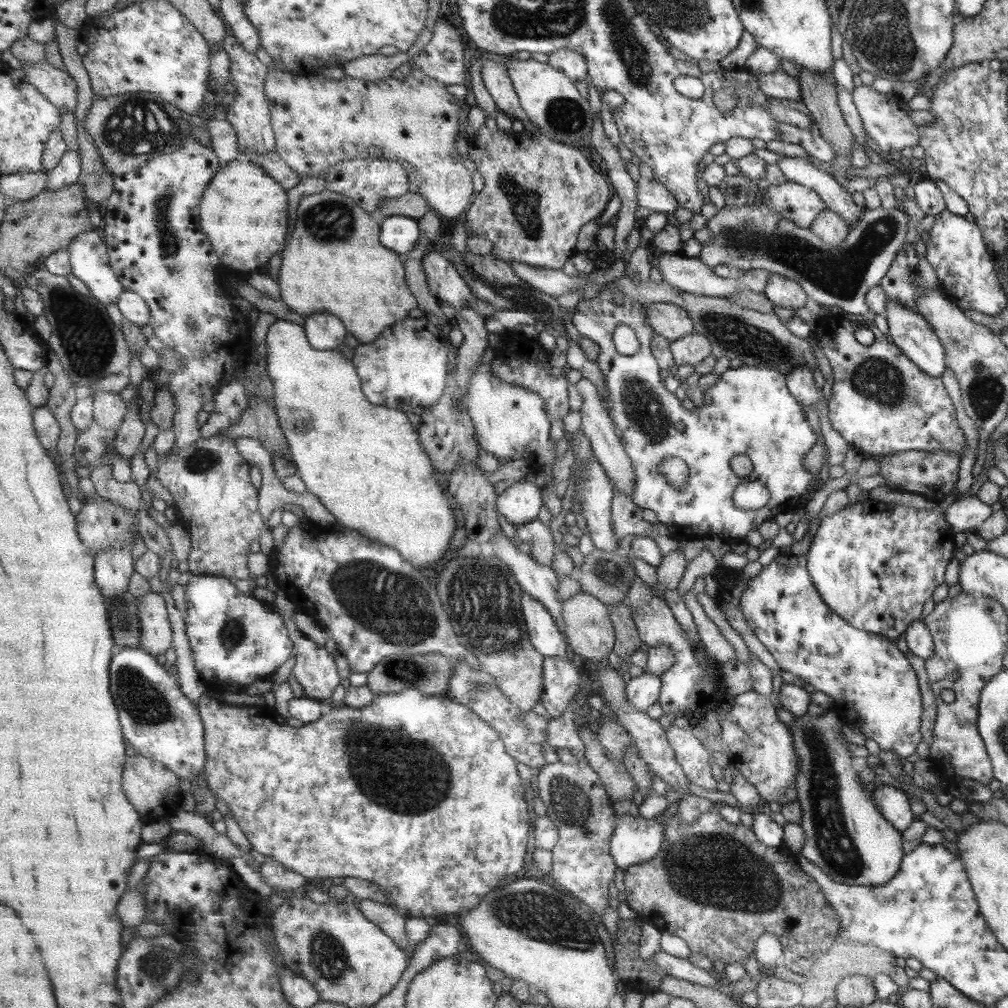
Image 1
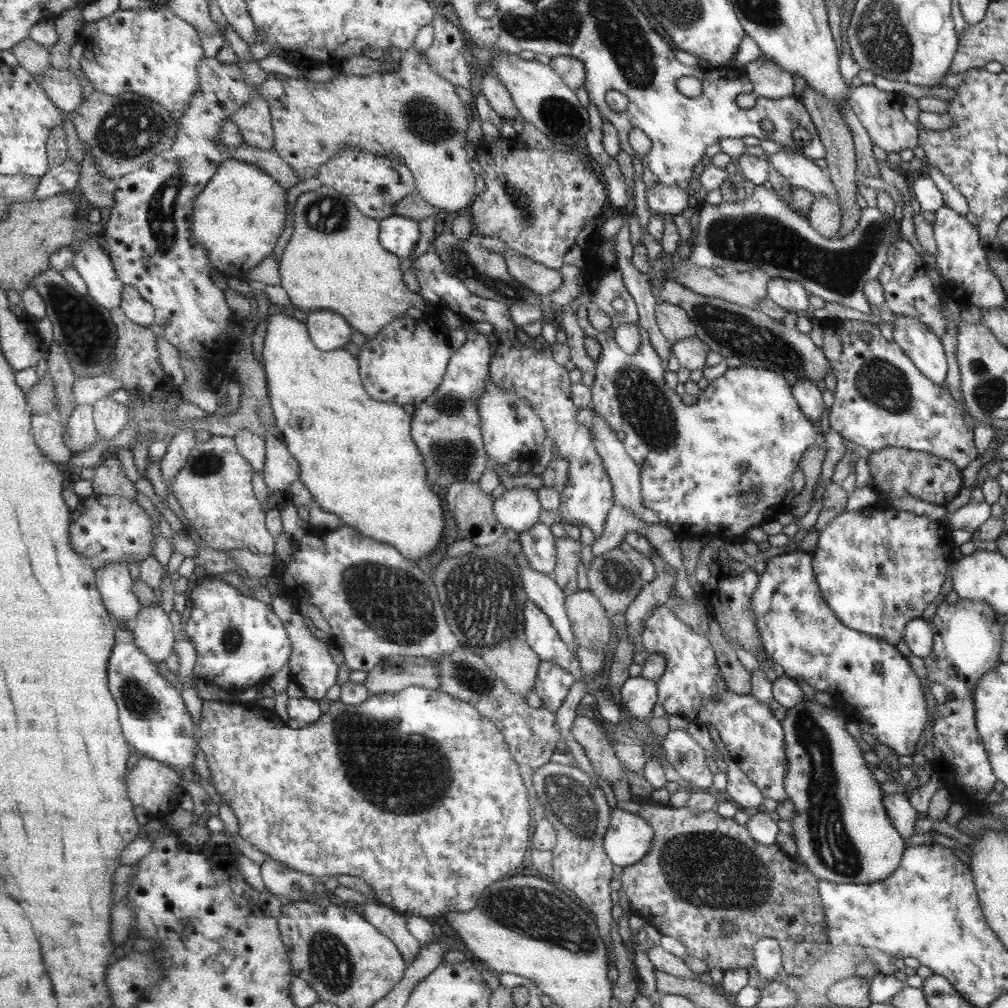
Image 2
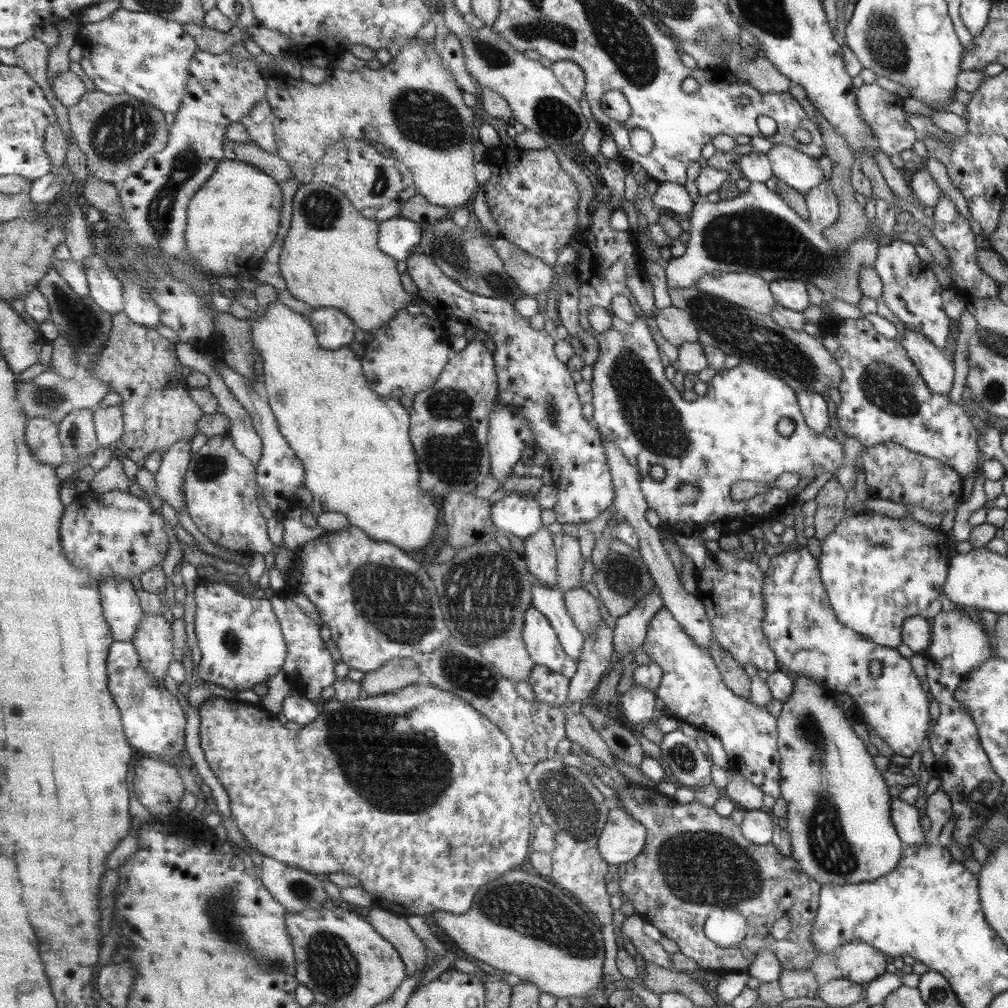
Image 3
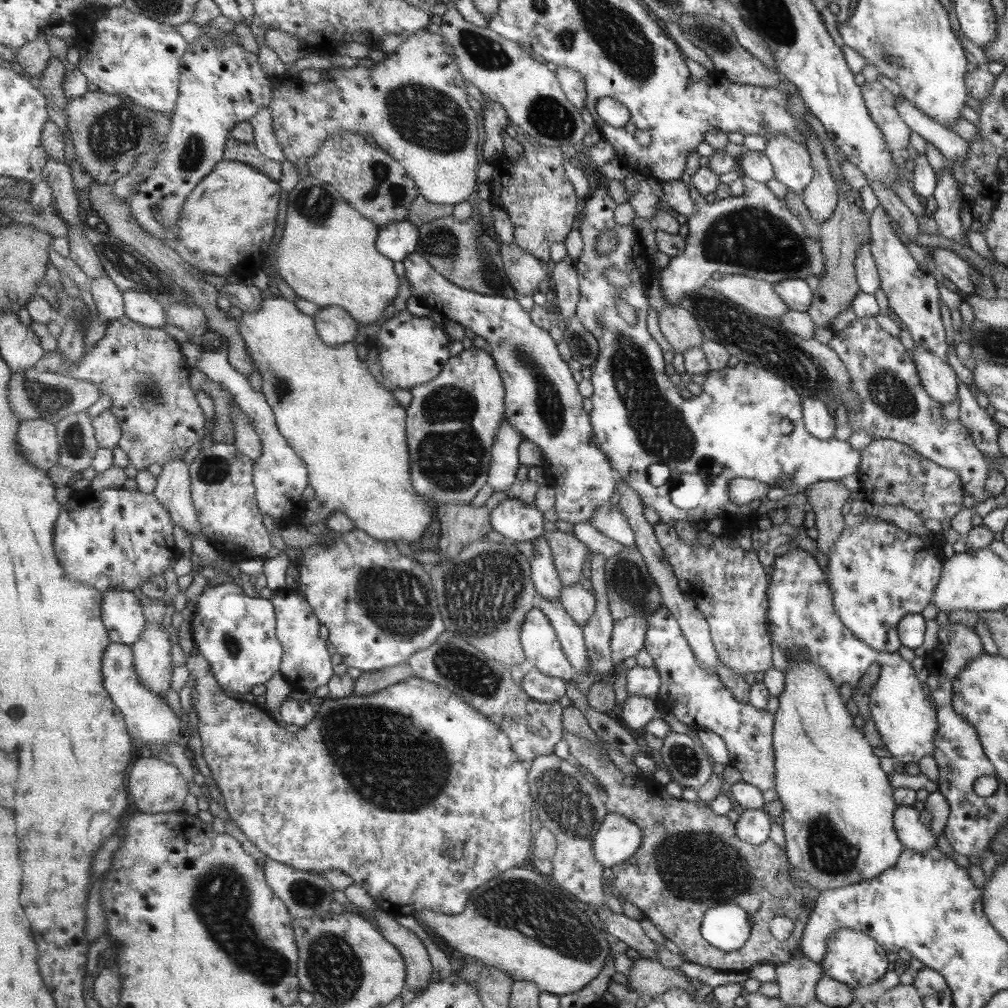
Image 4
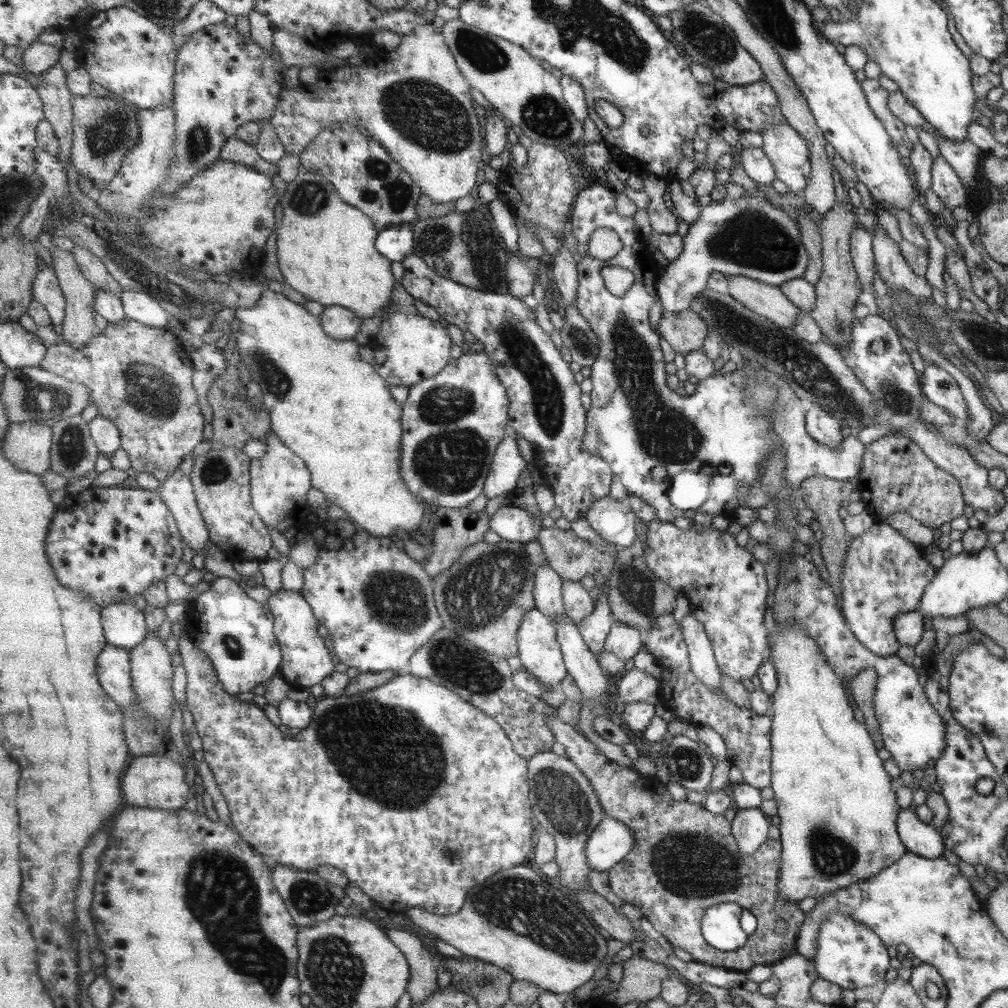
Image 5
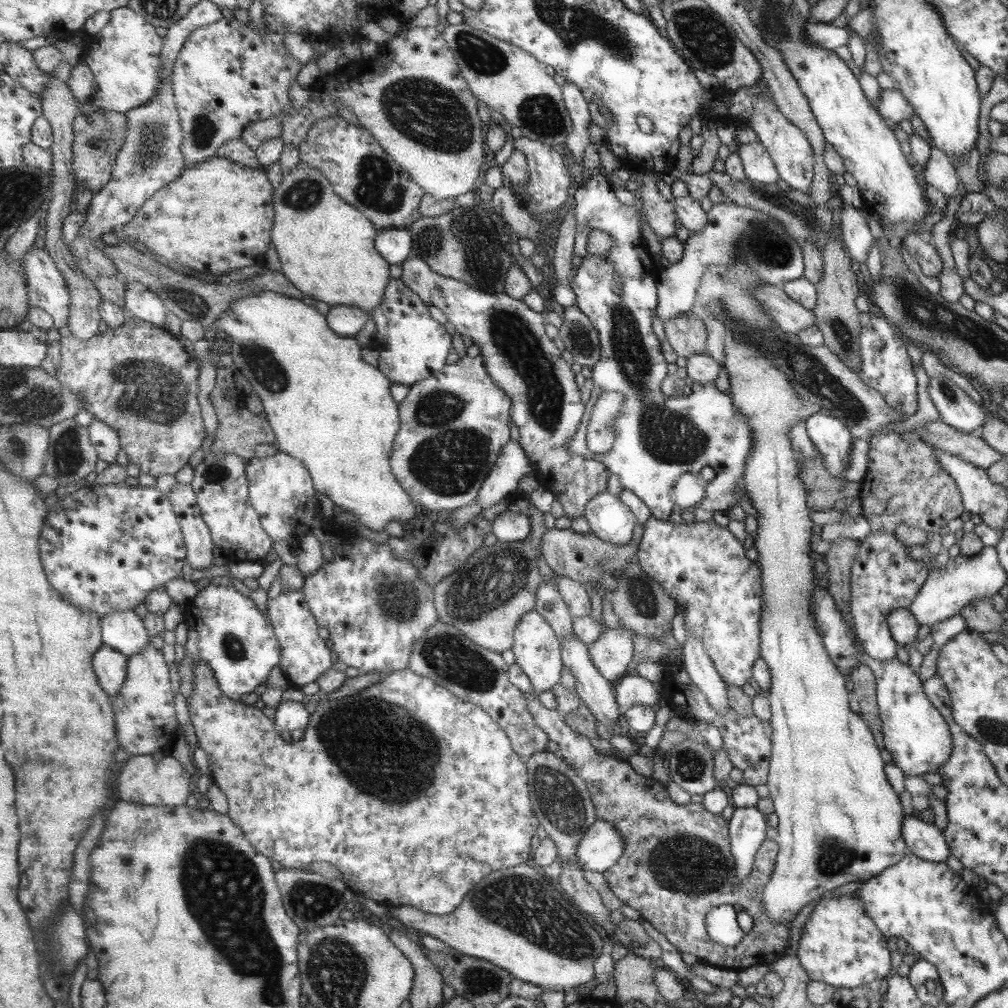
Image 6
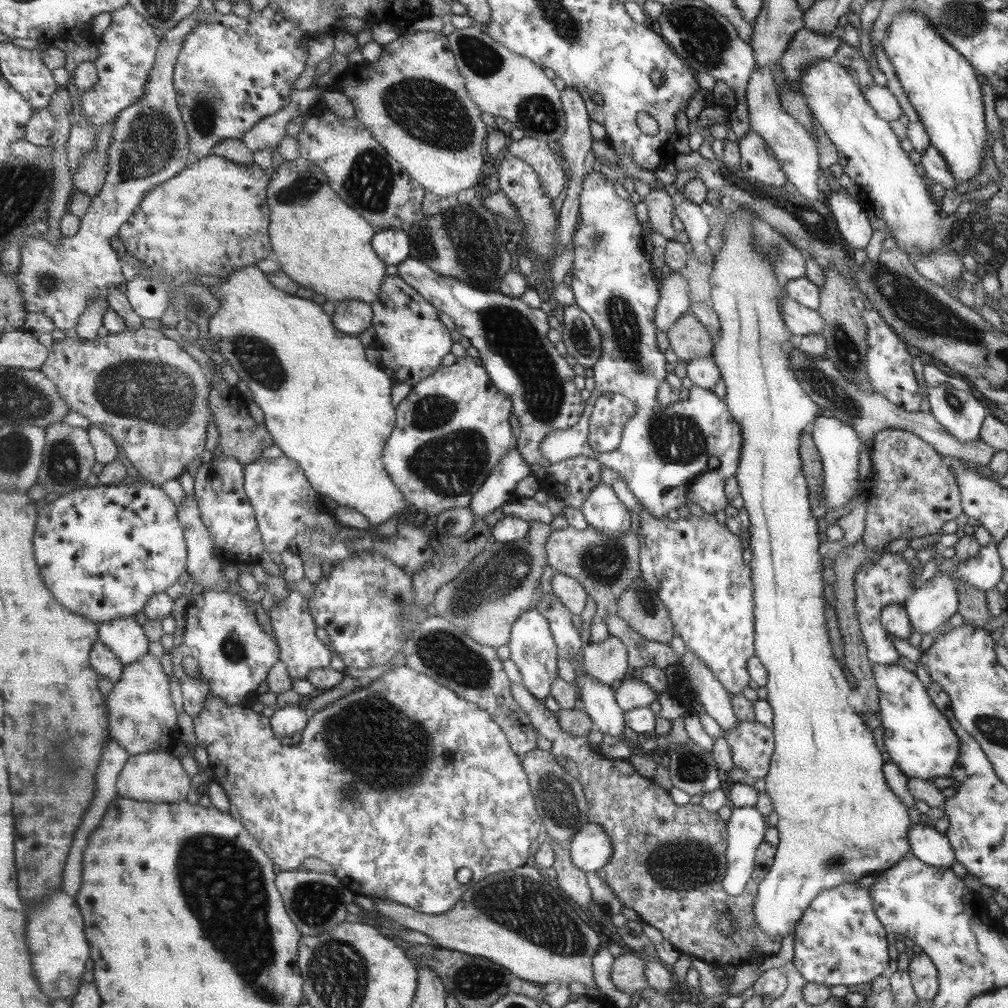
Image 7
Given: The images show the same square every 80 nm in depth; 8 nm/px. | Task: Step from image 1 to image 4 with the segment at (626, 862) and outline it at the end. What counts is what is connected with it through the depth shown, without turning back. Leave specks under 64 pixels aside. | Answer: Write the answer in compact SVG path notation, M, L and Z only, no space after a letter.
M608 812L594 837L593 855L601 866L609 868L631 856L639 843L639 828L624 816Z

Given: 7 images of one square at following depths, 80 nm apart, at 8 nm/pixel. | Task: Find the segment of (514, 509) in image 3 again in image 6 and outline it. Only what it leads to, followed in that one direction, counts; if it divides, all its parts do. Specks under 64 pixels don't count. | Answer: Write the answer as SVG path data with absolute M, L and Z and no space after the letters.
M505 510L491 523L491 532L497 541L521 542L532 534L532 523L527 515Z

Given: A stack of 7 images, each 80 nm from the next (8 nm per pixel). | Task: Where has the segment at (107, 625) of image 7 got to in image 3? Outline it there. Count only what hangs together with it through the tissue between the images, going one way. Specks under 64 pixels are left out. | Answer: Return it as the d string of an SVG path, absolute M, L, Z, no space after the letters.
M109 578L100 583L100 593L115 641L134 641L146 612L133 584L126 578Z

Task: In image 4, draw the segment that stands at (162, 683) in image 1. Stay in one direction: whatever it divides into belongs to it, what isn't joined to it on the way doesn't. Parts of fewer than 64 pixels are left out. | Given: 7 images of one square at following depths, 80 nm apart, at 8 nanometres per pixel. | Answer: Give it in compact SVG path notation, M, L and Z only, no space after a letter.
M112 642L105 651L103 665L104 687L123 711L133 742L141 741L144 746L150 748L152 744L166 745L169 742L182 743L185 741L179 733L181 732L179 717L175 715L162 696L145 688L143 682L140 681L132 646Z

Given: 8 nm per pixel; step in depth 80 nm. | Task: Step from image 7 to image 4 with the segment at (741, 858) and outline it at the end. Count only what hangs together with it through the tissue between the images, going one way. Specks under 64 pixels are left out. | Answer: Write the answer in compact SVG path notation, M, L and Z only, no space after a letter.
M743 809L735 823L736 834L753 846L760 845L768 839L771 821L773 819L762 809Z

